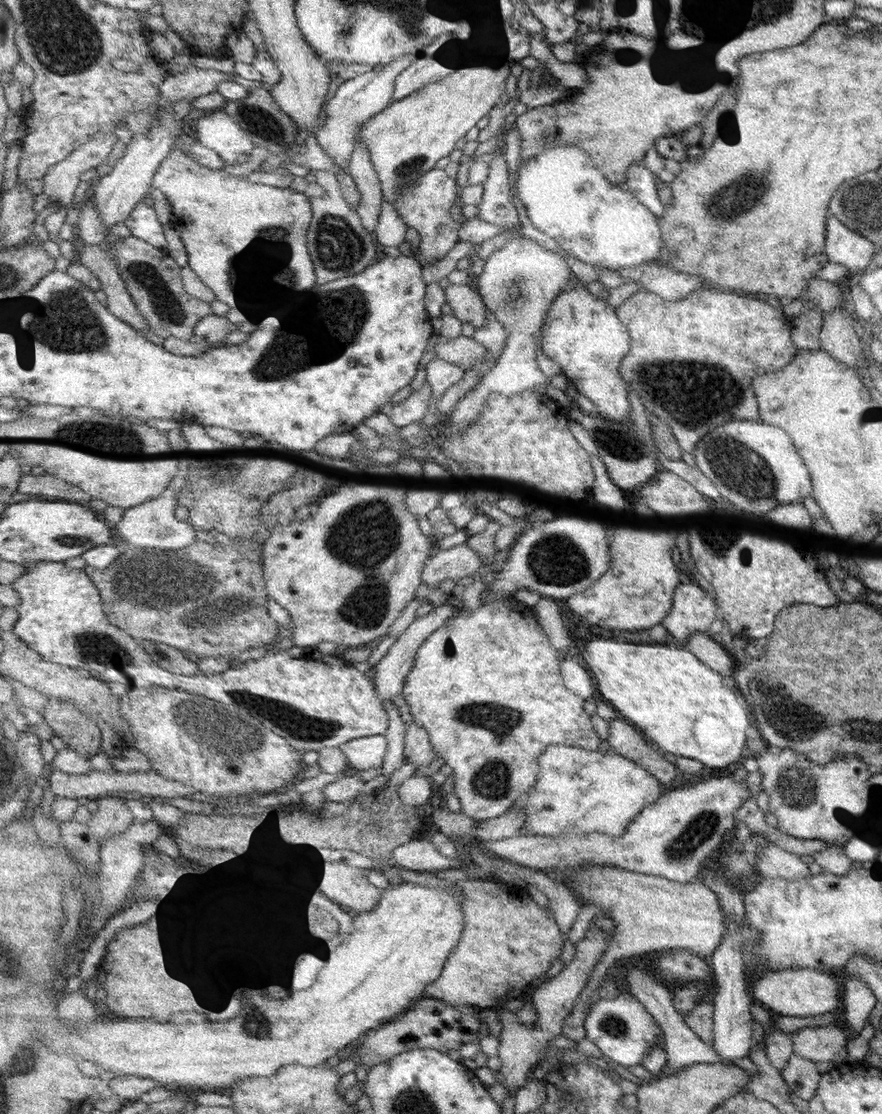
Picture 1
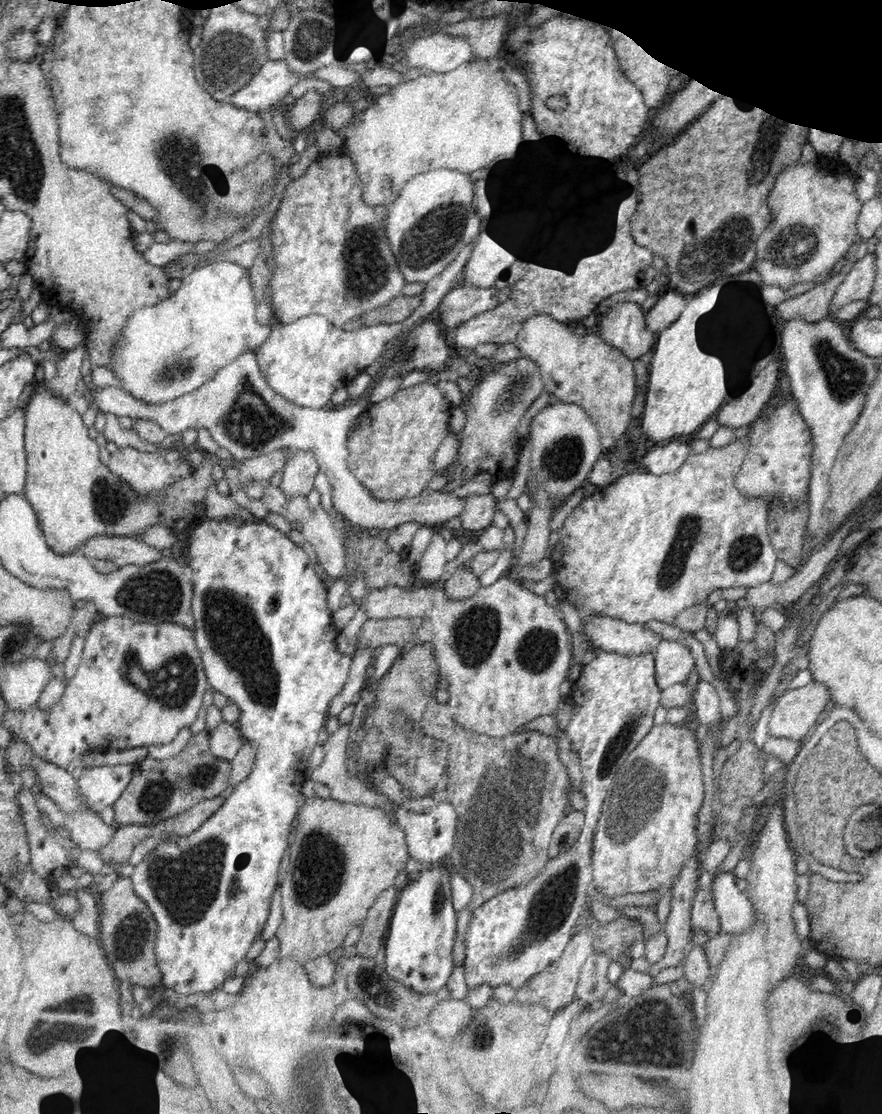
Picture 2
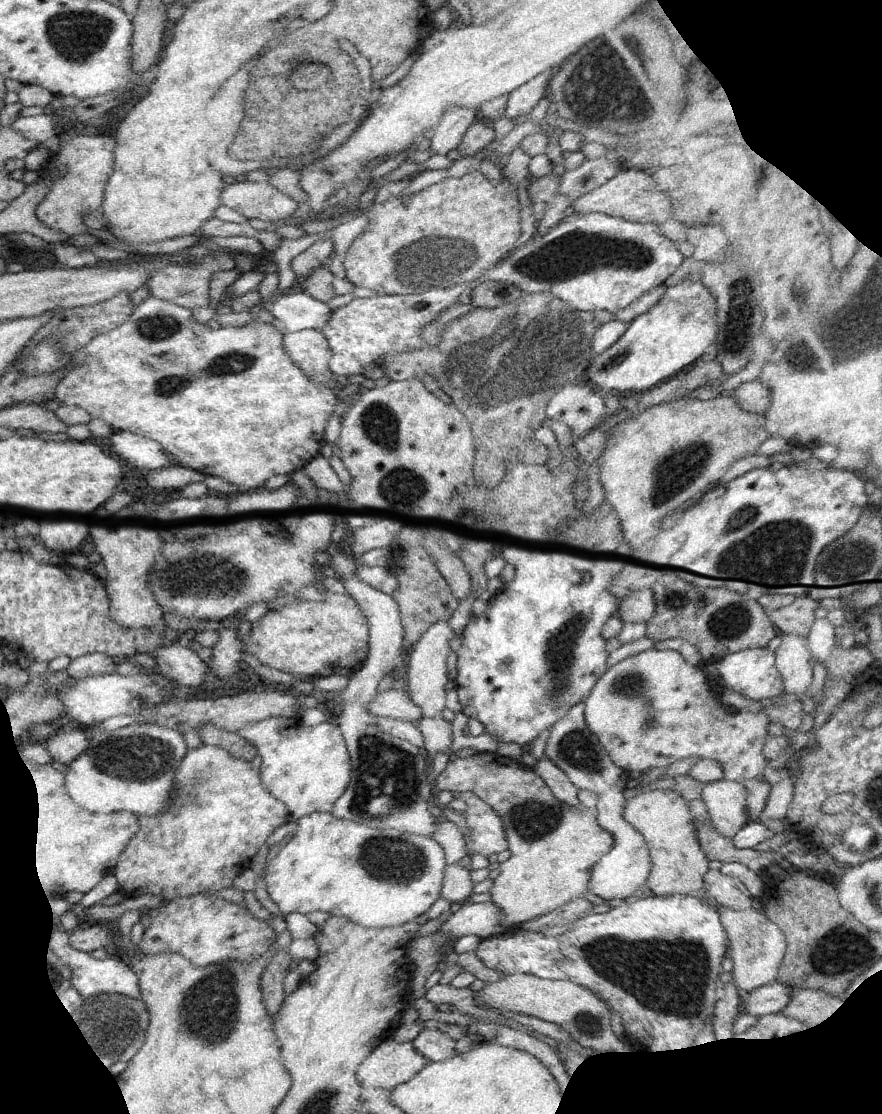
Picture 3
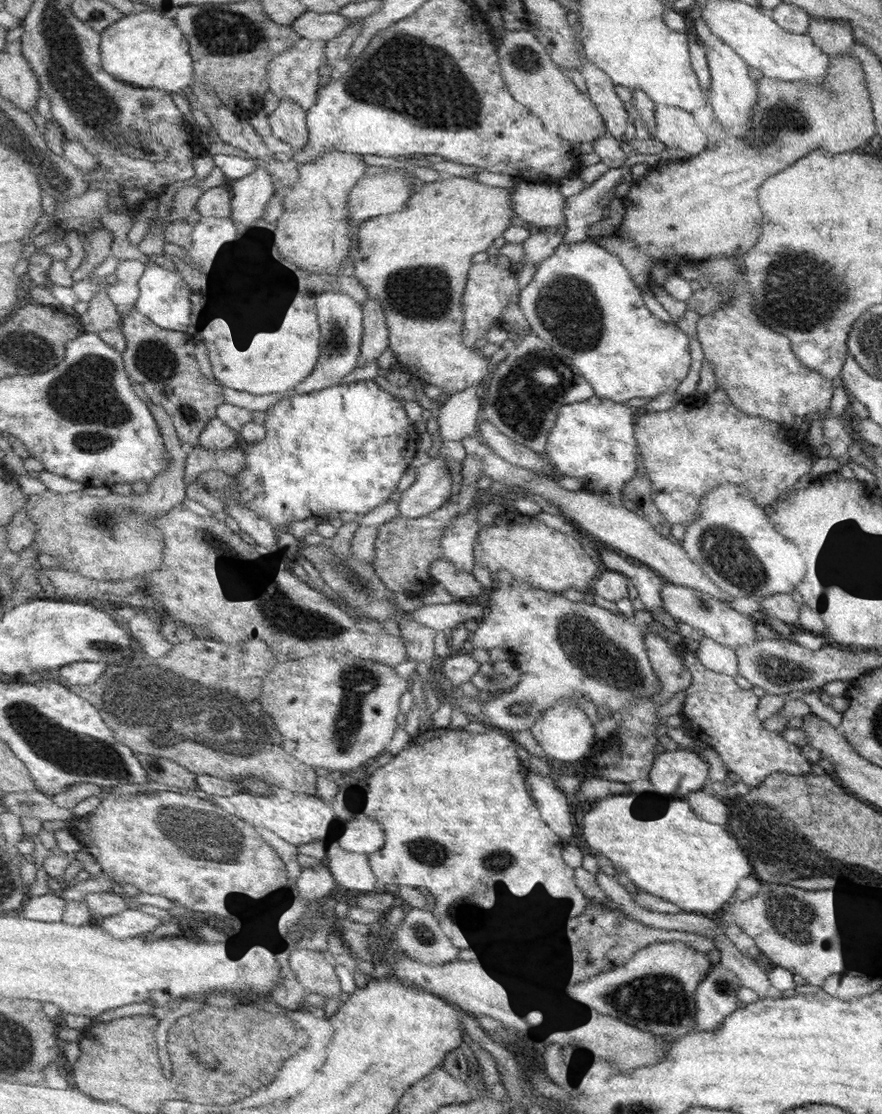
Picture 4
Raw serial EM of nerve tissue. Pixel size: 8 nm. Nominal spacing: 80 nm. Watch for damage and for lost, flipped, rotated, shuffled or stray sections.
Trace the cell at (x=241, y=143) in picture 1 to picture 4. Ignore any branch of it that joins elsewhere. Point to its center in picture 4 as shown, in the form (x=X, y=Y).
(x=251, y=195)

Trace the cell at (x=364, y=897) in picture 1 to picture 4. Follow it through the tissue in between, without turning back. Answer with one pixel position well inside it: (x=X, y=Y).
(x=318, y=977)

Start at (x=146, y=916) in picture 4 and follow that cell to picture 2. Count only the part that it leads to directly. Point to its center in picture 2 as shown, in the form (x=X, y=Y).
(x=736, y=912)

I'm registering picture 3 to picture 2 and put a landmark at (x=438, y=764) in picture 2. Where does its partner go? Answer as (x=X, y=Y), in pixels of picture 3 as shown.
(x=519, y=449)

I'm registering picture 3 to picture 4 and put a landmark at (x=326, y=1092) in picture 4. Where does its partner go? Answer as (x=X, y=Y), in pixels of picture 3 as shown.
(x=184, y=116)

